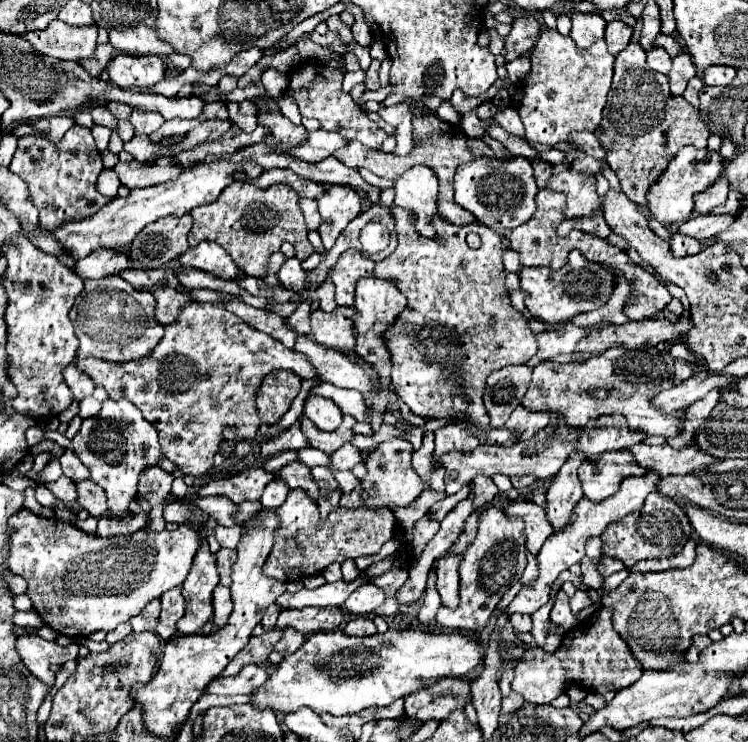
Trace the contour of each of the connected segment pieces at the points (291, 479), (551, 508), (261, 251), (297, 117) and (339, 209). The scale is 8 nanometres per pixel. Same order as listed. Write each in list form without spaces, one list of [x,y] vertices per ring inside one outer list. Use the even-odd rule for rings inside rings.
[[[294,461],[294,463],[288,463],[284,469],[282,469],[282,475],[280,475],[282,481],[286,481],[290,485],[290,489],[302,489],[308,493],[310,499],[318,501],[318,485],[310,473],[310,467],[306,467],[302,461]]]
[[[572,453],[568,463],[552,479],[552,485],[546,493],[546,519],[556,531],[566,529],[570,525],[570,521],[574,519],[574,507],[584,497],[576,473],[580,463],[582,455]]]
[[[232,183],[216,203],[208,207],[196,207],[190,215],[194,219],[192,229],[188,233],[190,247],[204,239],[214,239],[220,243],[228,255],[236,261],[236,265],[252,277],[264,277],[268,257],[280,251],[284,241],[292,243],[296,249],[296,257],[300,261],[308,259],[314,253],[314,247],[308,241],[308,231],[304,225],[302,209],[298,207],[298,193],[288,185],[272,185],[268,189],[258,189],[252,183]]]
[[[282,95],[278,99],[278,107],[280,107],[280,113],[284,117],[288,117],[294,125],[300,125],[302,123],[302,115],[298,113],[298,105],[296,105],[296,101],[294,101],[292,95]]]
[[[332,185],[324,191],[322,197],[316,199],[316,203],[322,215],[322,225],[318,233],[328,251],[338,235],[346,229],[346,225],[362,213],[362,199],[352,187]]]

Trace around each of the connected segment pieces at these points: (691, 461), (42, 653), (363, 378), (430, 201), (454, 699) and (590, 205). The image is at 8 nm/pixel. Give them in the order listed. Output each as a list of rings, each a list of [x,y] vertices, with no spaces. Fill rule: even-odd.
[[[634,445],[630,447],[632,455],[636,457],[636,461],[648,469],[648,471],[656,471],[660,477],[666,475],[684,475],[688,471],[696,471],[698,467],[704,467],[706,463],[714,463],[716,459],[704,455],[704,451],[696,451],[694,445],[688,445],[684,449],[672,449],[670,445],[658,445],[658,447],[650,447],[650,445]]]
[[[22,635],[16,639],[16,651],[26,665],[26,669],[44,683],[54,683],[54,675],[50,665],[62,665],[70,659],[78,657],[78,643],[70,643],[66,647],[46,641],[38,635]]]
[[[300,335],[296,339],[294,351],[308,357],[316,375],[322,381],[334,383],[336,387],[358,389],[364,395],[364,399],[370,399],[372,379],[364,373],[360,363],[354,361],[354,357],[348,357],[348,355],[336,351],[336,349],[320,347],[316,341],[312,341],[306,335]]]
[[[420,165],[408,169],[394,181],[394,205],[408,209],[416,217],[414,227],[422,237],[436,235],[430,223],[432,215],[436,215],[436,191],[436,175],[432,175],[432,169]]]
[[[438,679],[404,697],[406,715],[424,721],[446,719],[454,709],[460,709],[466,703],[470,703],[470,681],[462,679]]]
[[[566,169],[558,175],[552,175],[546,189],[566,195],[566,205],[562,207],[562,213],[564,219],[574,219],[588,217],[600,207],[600,197],[594,191],[594,183],[596,181],[592,175]]]

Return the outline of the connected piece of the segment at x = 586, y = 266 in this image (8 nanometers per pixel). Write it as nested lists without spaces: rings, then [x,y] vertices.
[[[572,251],[568,263],[558,271],[552,271],[550,267],[522,267],[518,277],[520,289],[528,295],[524,301],[526,309],[544,323],[562,323],[578,313],[594,311],[608,301],[614,289],[612,275],[608,275],[604,267],[596,267],[596,263],[584,263],[584,257],[578,251]]]

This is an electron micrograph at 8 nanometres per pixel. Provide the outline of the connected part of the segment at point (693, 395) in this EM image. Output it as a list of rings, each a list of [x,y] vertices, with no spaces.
[[[706,369],[702,371],[696,371],[690,379],[682,381],[680,385],[668,389],[668,391],[662,391],[658,393],[652,403],[664,413],[674,413],[678,409],[684,409],[688,407],[690,403],[702,399],[706,393],[710,393],[712,389],[718,389],[718,391],[724,391],[732,385],[732,377],[724,377],[724,375],[706,375]]]

